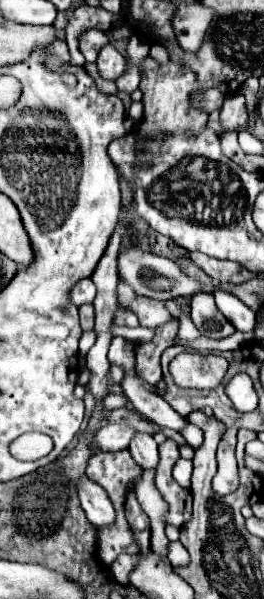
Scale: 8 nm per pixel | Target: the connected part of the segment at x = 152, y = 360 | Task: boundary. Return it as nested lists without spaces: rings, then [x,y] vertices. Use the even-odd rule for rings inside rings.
[[[170,319],[162,327],[156,329],[156,337],[150,343],[140,343],[136,347],[136,373],[142,375],[148,383],[158,383],[162,379],[160,371],[160,355],[166,347],[172,345],[172,337],[178,333],[178,319]]]

